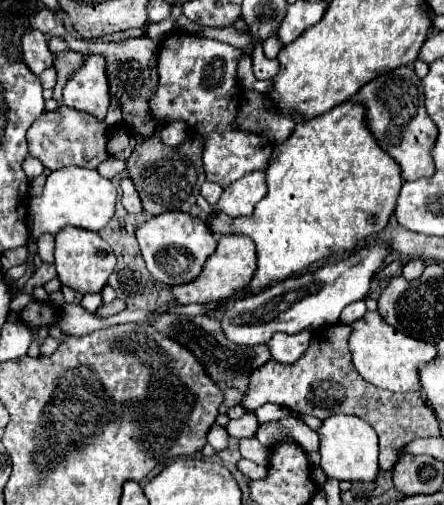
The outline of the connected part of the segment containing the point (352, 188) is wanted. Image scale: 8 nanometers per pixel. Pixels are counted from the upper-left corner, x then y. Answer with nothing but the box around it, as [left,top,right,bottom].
[208,101,402,293]

